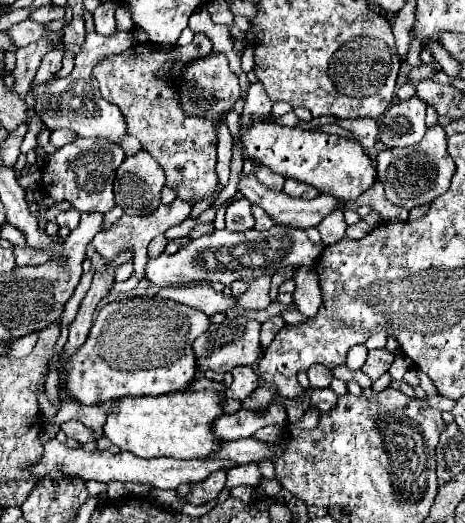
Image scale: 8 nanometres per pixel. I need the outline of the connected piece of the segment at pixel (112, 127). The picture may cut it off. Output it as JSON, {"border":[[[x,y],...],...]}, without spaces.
{"border":[[[95,31],[87,33],[85,37],[87,49],[81,51],[81,55],[75,57],[75,69],[65,79],[57,79],[53,83],[45,83],[39,87],[33,87],[35,91],[35,113],[41,115],[43,125],[49,129],[71,129],[79,137],[103,137],[113,143],[121,143],[121,137],[127,137],[125,131],[125,117],[121,117],[121,111],[117,105],[105,101],[97,89],[97,81],[93,77],[93,67],[103,61],[109,55],[119,55],[125,49],[133,45],[133,33],[115,33],[115,35],[99,35]]]}

